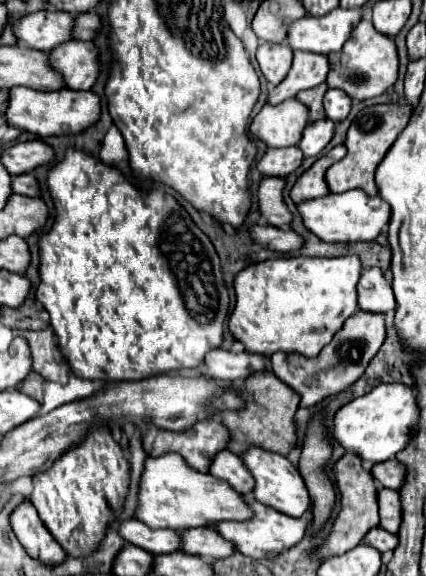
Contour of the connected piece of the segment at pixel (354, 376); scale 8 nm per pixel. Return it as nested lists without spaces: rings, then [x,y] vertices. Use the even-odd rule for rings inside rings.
[[[357,311],[343,323],[343,327],[333,335],[331,343],[327,343],[317,357],[309,359],[297,353],[293,355],[275,353],[271,355],[271,369],[281,381],[293,383],[293,389],[301,395],[301,407],[311,407],[323,401],[325,397],[335,395],[347,389],[351,383],[355,383],[367,369],[373,355],[383,345],[383,341],[385,341],[385,315]]]

